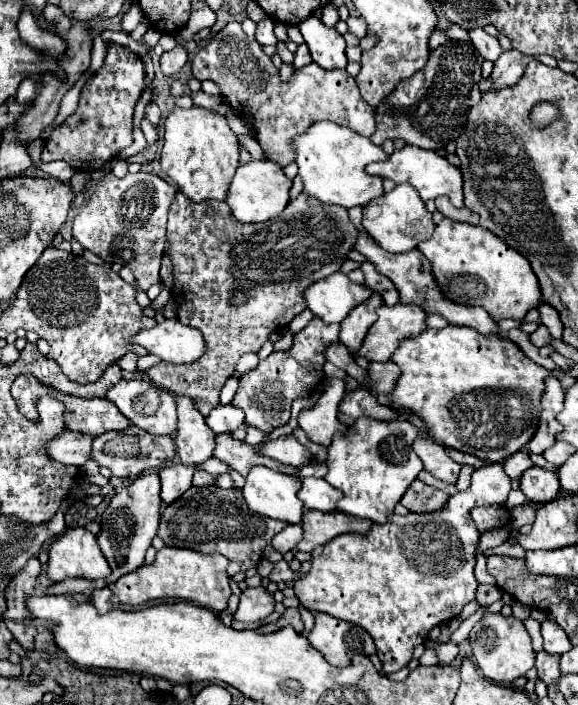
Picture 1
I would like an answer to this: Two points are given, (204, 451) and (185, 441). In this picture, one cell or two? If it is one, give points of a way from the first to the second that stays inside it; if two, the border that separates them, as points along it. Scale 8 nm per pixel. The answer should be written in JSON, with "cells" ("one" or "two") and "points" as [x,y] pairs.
{"cells":"one","points":[[194,445]]}

